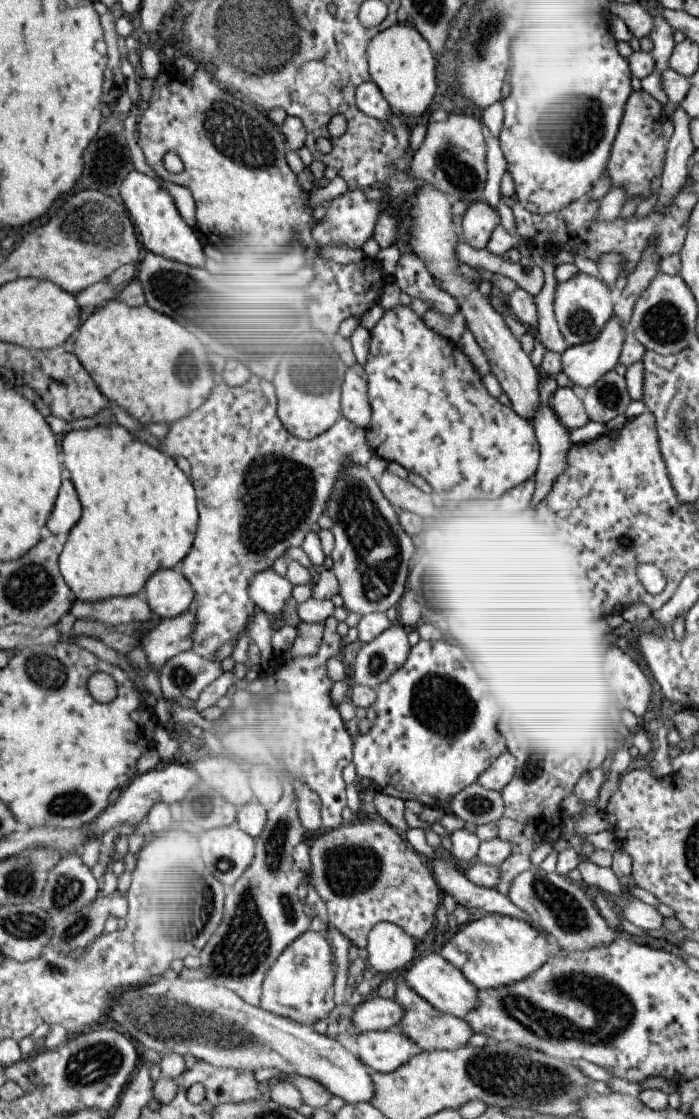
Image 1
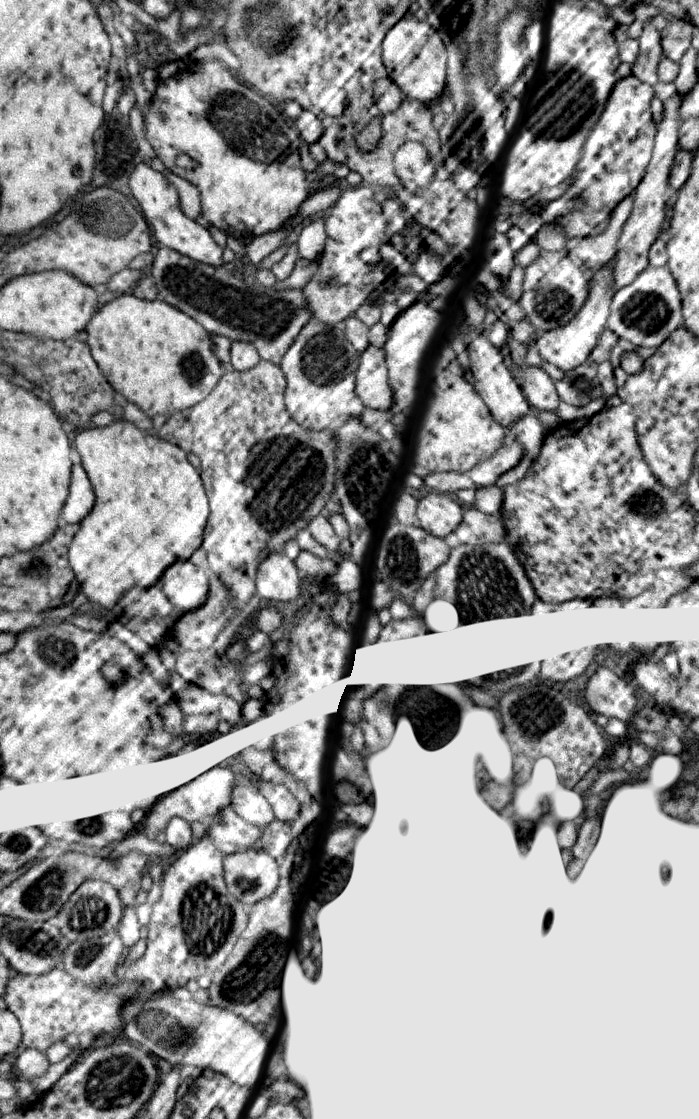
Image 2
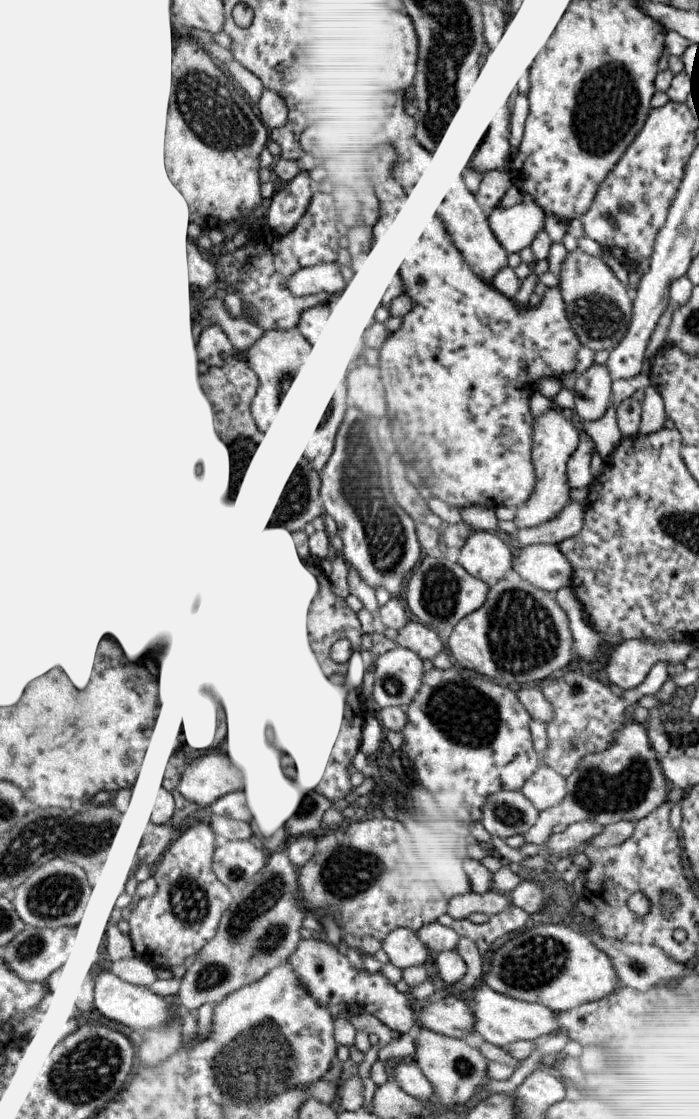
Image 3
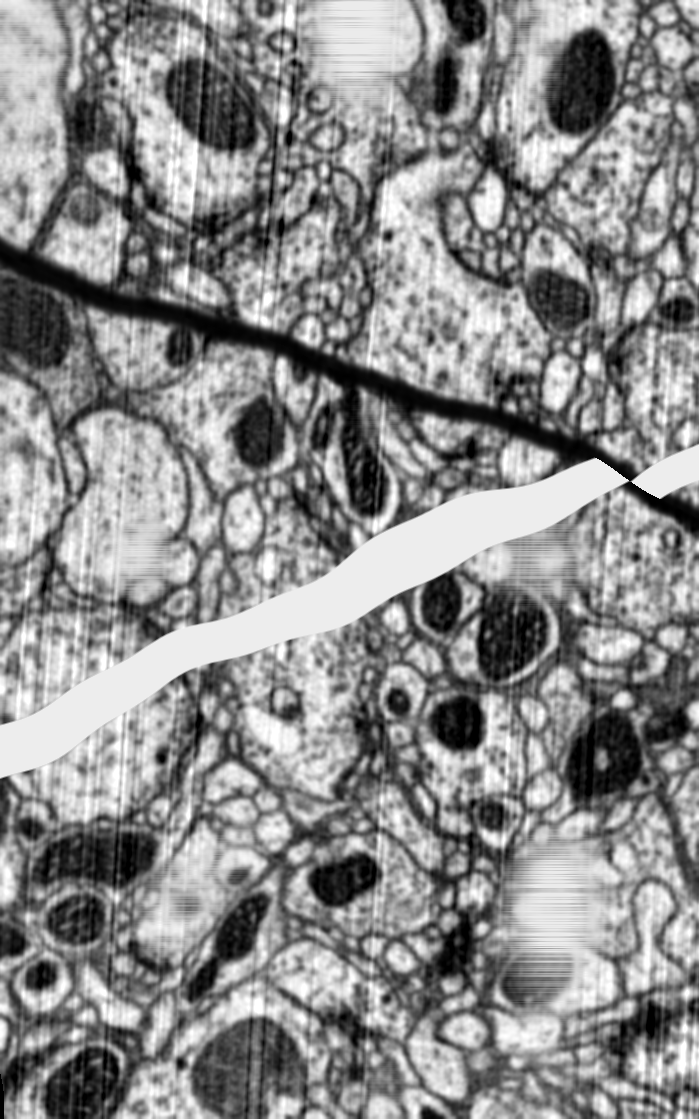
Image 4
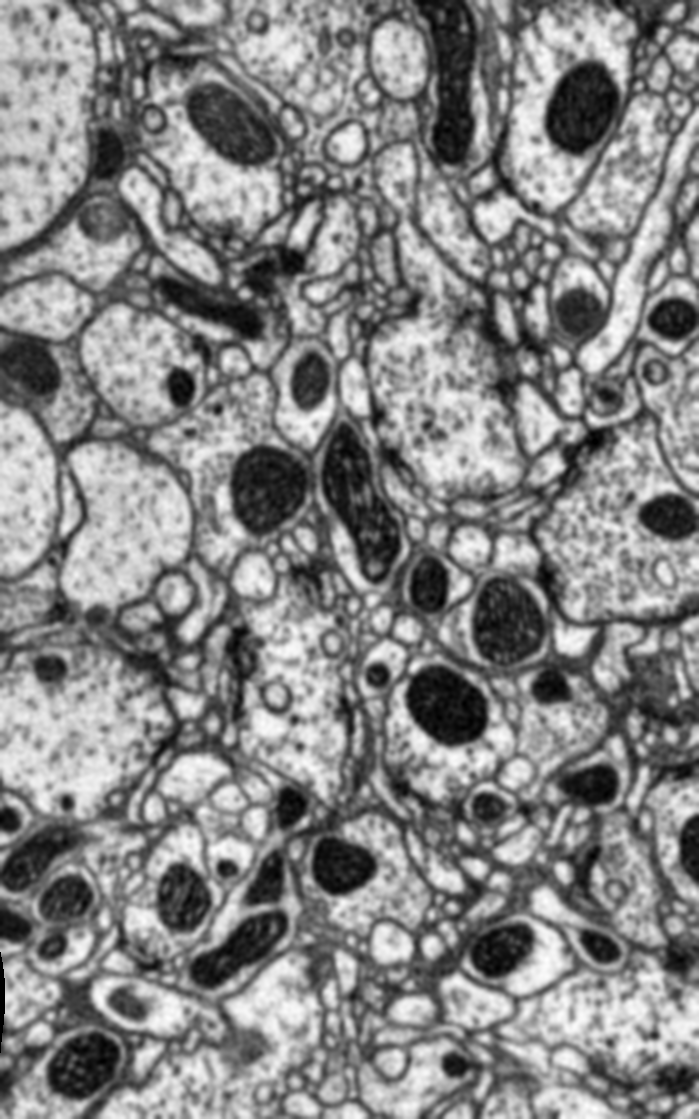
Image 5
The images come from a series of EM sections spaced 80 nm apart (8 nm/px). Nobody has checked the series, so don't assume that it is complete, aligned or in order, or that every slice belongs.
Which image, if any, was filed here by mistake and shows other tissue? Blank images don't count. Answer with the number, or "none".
none

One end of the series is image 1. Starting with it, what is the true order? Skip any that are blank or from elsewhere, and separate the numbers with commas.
1, 2, 5, 3, 4

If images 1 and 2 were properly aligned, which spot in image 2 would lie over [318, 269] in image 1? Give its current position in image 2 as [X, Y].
[332, 261]

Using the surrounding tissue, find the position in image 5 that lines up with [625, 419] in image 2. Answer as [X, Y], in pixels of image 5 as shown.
[650, 429]

